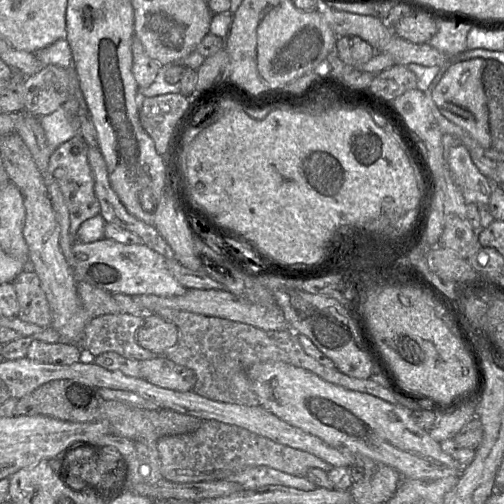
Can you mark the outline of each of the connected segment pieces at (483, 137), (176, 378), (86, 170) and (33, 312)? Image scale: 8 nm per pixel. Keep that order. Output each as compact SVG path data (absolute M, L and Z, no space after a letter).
M473 58L452 64L432 90L432 99L440 114L462 128L483 149L491 148L489 111L482 83L485 59Z
M164 355L139 361L141 376L166 389L180 392L193 391L196 375L193 370L178 365Z
M78 134L56 148L51 153L49 161L49 172L57 181L70 213L69 233L74 239L80 225L101 211L94 192L94 178L88 162L88 149L89 145Z
M26 267L11 283L19 303L19 319L42 327L51 326L51 309L35 271Z

